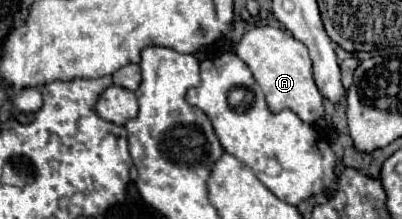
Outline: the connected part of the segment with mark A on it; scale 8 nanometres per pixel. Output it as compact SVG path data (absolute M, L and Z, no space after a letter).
M268 25L254 27L244 33L240 43L236 45L236 55L248 65L256 83L262 87L272 113L290 109L306 123L316 123L320 117L324 117L324 97L320 95L314 83L308 49L304 47L304 43L296 41L288 31Z

